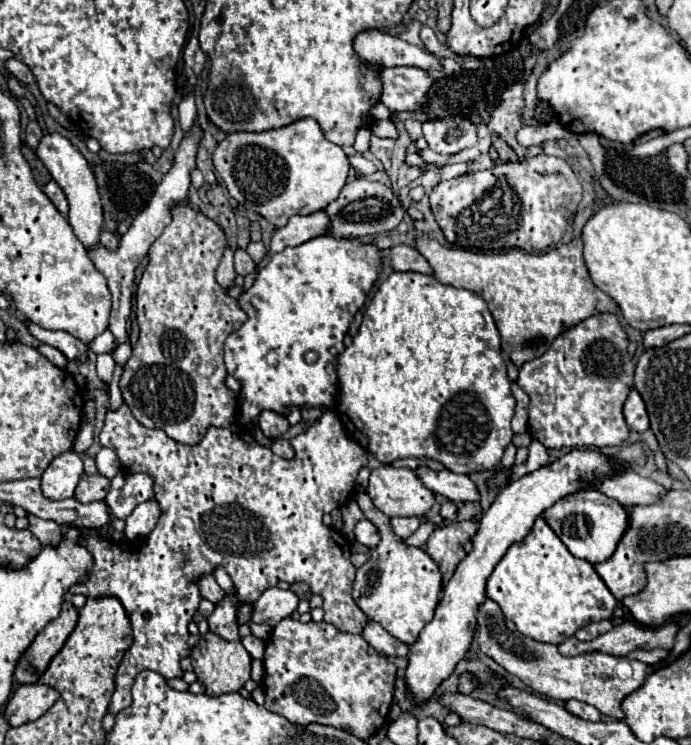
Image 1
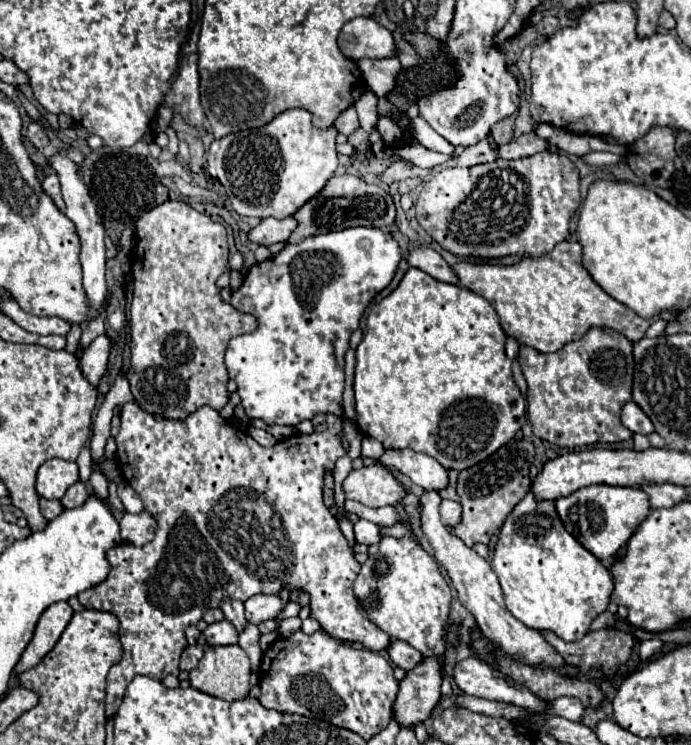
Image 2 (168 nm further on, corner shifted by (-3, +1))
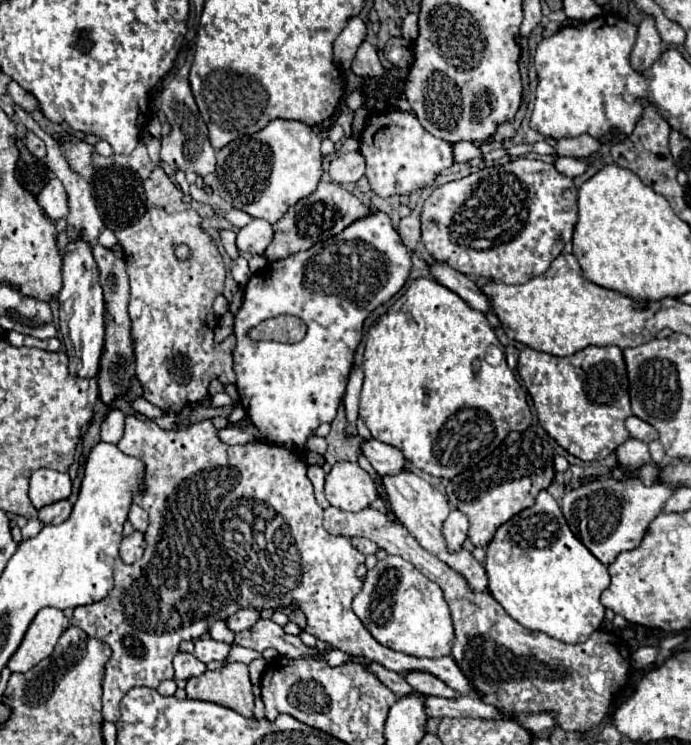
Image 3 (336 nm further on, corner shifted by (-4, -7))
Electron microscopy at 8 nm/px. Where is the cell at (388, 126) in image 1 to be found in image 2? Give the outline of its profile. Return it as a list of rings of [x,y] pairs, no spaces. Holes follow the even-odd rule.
[[[365,92],[363,98],[359,98],[355,102],[355,108],[357,108],[357,114],[359,114],[361,128],[371,134],[377,128],[377,124],[379,124],[379,112],[377,112],[377,98],[375,98],[375,94],[373,92]]]

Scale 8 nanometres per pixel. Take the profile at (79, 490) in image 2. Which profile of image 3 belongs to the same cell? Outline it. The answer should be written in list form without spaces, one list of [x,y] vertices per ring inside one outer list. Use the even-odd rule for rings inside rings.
[[[60,500],[50,506],[44,506],[38,510],[38,520],[42,524],[60,524],[64,522],[72,512],[72,502],[70,500]]]

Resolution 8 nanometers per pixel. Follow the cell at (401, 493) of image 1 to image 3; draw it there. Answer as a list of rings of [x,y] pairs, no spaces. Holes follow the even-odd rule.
[[[338,462],[332,466],[326,476],[324,494],[332,506],[350,512],[364,510],[374,498],[378,498],[374,480],[352,462]]]

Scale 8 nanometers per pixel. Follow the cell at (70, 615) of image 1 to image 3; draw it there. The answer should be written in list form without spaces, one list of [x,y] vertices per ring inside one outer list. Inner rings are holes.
[[[42,608],[32,620],[24,634],[22,646],[10,658],[8,668],[12,672],[28,672],[40,660],[48,658],[60,638],[60,634],[70,626],[68,618],[58,608]]]

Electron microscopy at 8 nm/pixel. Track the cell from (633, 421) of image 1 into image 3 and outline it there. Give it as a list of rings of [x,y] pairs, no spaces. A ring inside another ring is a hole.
[[[630,416],[626,420],[626,428],[628,428],[628,432],[630,432],[632,438],[638,438],[638,440],[642,440],[646,444],[658,438],[658,432],[648,422],[644,422],[644,420],[636,418],[636,416]]]

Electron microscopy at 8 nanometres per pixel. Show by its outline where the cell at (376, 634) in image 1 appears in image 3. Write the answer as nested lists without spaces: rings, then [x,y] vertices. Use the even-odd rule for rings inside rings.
[[[410,672],[410,674],[406,674],[406,680],[420,694],[432,694],[432,696],[440,696],[440,698],[458,698],[460,696],[450,686],[446,686],[442,680],[438,680],[432,674],[426,674],[426,672]]]

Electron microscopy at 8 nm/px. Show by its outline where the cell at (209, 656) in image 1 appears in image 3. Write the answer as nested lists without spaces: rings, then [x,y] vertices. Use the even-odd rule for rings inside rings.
[[[232,662],[220,670],[206,670],[204,674],[190,678],[186,684],[186,694],[192,700],[206,700],[232,708],[246,718],[254,716],[252,684],[248,666],[242,662]]]

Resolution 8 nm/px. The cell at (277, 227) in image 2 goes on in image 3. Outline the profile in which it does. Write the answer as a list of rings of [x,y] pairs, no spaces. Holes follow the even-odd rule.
[[[252,220],[248,226],[240,228],[238,234],[236,234],[236,246],[238,250],[244,254],[264,254],[266,246],[270,244],[274,236],[274,230],[268,222],[262,222],[262,220]]]

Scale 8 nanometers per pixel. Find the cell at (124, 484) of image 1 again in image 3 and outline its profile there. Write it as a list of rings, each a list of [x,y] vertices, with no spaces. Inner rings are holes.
[[[132,504],[132,506],[130,506],[128,520],[132,522],[134,530],[138,530],[138,532],[146,532],[146,528],[148,528],[148,514],[146,514],[146,510],[142,510],[140,506]]]

